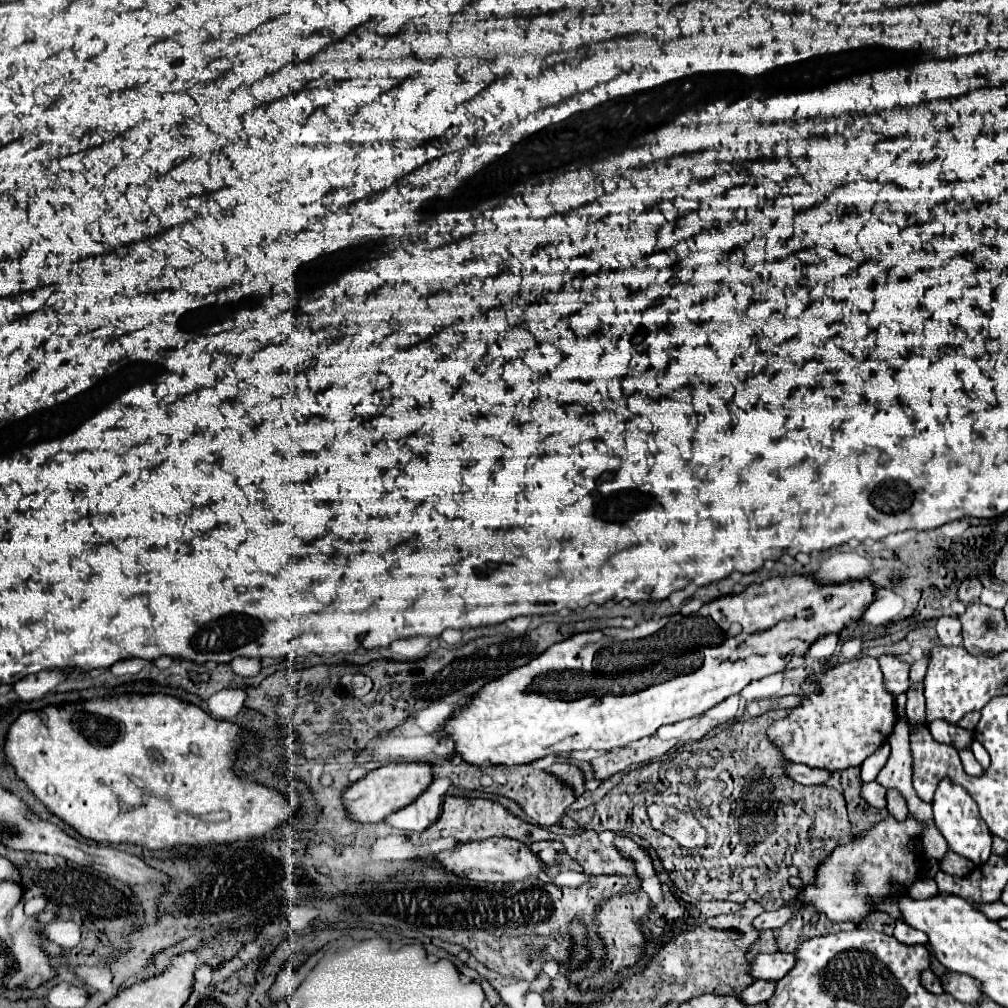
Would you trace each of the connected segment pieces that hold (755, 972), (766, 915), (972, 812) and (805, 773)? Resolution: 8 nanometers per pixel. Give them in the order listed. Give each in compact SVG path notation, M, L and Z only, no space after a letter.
M757 954L751 962L749 974L753 980L781 980L793 966L793 954Z
M779 908L777 912L761 912L753 920L753 928L757 930L775 930L781 928L791 918L791 908Z
M945 778L937 786L935 800L933 800L933 812L935 812L935 824L941 830L941 834L945 836L945 840L949 844L949 850L953 850L959 856L965 856L975 866L987 864L987 860L991 856L991 840L993 840L993 836L991 836L985 820L979 816L979 808L975 804L975 800L967 794L967 790L963 790L961 786L951 784Z
M789 762L785 766L785 772L787 772L787 776L791 780L795 780L799 784L825 784L827 778L831 776L825 770L809 770L809 766L805 766L805 764L793 764L793 762Z

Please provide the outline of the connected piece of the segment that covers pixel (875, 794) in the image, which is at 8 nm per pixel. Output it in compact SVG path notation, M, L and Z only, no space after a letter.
M861 782L861 798L867 804L871 804L875 808L885 808L887 806L885 796L887 796L887 792L877 782Z

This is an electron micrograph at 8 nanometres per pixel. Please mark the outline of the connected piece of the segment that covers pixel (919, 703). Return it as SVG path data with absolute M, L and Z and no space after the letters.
M923 682L913 684L905 694L907 694L907 718L909 718L911 722L925 722Z

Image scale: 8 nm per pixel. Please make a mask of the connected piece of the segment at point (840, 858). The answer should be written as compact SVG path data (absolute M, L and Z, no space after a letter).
M891 816L865 832L861 838L839 846L825 864L819 866L813 886L801 892L801 900L811 902L819 912L827 914L833 922L861 920L873 902L881 902L897 886L909 888L921 874L921 862L907 850L907 842L917 838L921 824L911 816L905 822L897 822Z

